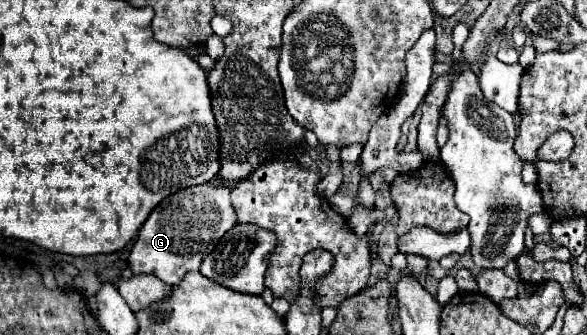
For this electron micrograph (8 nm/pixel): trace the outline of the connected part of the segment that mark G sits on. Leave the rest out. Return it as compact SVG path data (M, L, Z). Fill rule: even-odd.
M205 183L181 189L169 195L163 205L157 205L139 229L137 243L129 255L129 265L133 273L153 273L167 285L177 285L185 277L185 273L199 271L203 257L215 249L219 237L223 237L237 221L237 215L229 201L229 191L231 189L225 185ZM169 201L177 205L167 205Z

